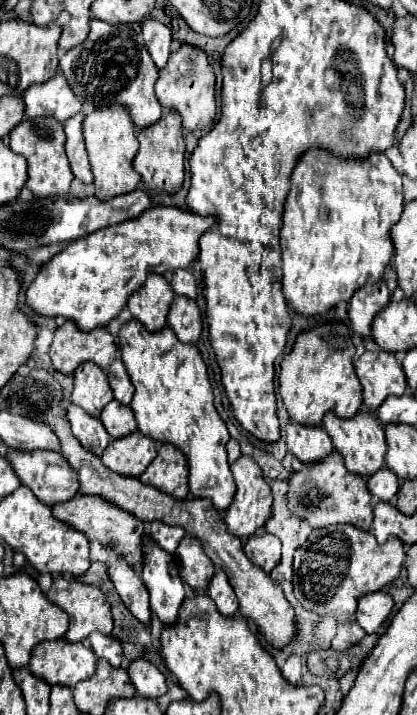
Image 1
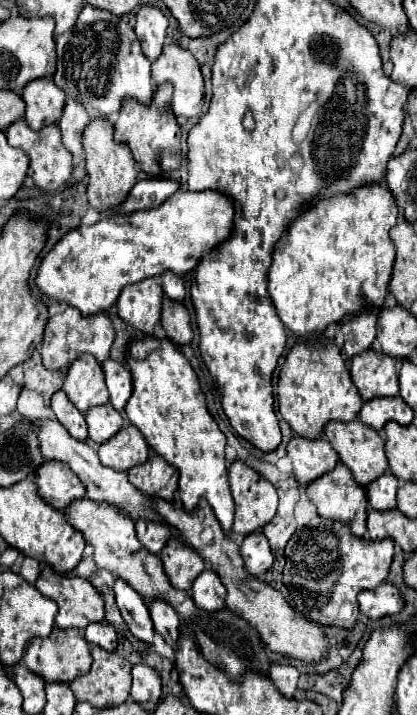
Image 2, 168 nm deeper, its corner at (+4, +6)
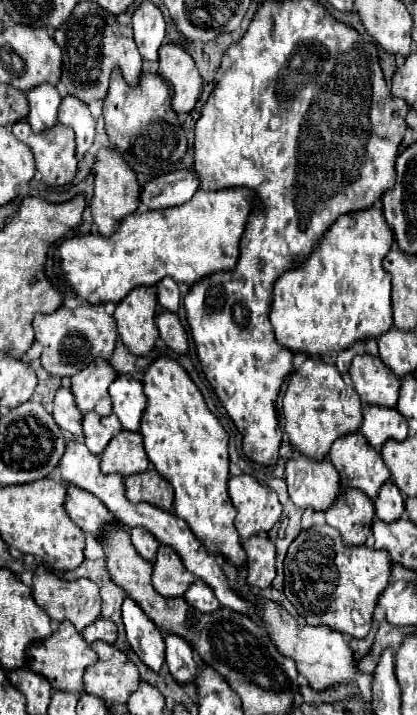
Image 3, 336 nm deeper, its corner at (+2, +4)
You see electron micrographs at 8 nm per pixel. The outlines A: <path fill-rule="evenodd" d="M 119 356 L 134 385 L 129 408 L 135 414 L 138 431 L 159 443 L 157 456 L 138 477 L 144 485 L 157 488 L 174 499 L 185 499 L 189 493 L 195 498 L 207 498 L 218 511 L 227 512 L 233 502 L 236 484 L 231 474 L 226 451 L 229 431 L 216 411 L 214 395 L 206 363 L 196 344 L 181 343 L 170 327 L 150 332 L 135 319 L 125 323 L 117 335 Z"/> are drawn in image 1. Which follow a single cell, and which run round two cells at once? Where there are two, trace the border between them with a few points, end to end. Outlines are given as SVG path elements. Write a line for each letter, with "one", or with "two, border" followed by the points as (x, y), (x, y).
A: two, border (159, 443), (168, 442), (186, 459), (188, 471), (187, 486), (190, 492)

